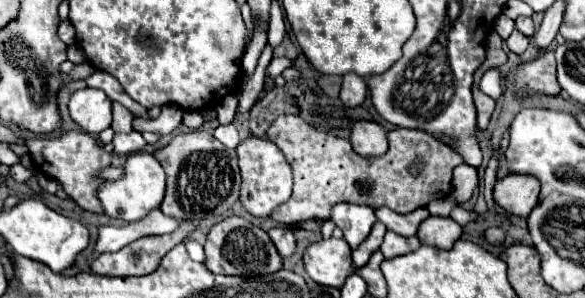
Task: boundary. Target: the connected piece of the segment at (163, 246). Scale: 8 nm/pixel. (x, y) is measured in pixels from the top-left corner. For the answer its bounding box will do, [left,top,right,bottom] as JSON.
[91,221,195,277]

